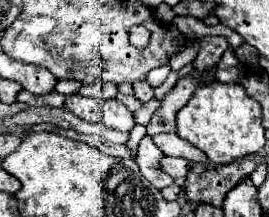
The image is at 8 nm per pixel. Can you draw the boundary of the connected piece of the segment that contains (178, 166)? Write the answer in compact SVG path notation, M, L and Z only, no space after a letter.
M165 156L161 162L161 168L171 176L171 178L185 178L189 174L189 160L185 158L171 158Z

